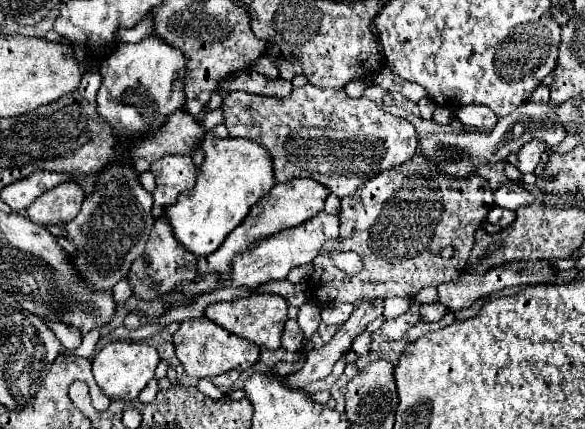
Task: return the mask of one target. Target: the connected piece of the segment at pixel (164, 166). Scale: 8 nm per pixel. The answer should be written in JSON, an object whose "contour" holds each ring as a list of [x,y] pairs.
{"contour":[[[166,156],[152,162],[148,168],[156,178],[156,190],[152,192],[154,218],[162,218],[162,210],[172,206],[184,190],[190,190],[196,182],[196,166],[190,156]]]}

